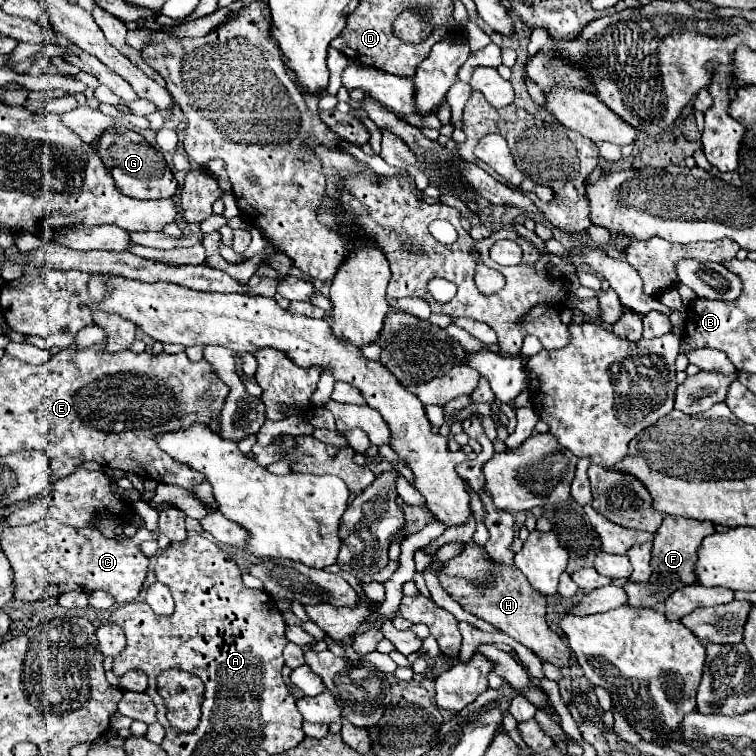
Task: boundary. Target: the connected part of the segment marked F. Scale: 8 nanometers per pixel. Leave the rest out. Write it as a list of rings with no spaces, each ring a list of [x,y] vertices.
[[[664,517],[660,529],[654,533],[654,549],[652,549],[652,575],[646,583],[626,581],[624,591],[628,595],[630,607],[658,607],[662,605],[674,591],[692,585],[694,579],[694,561],[698,547],[706,535],[714,533],[714,525],[710,521],[696,521],[688,517]]]

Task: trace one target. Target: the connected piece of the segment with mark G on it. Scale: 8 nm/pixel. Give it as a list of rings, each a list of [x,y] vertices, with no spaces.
[[[114,127],[106,135],[98,139],[98,155],[108,167],[110,175],[116,181],[116,187],[120,193],[134,197],[134,199],[166,199],[174,197],[178,191],[178,181],[174,179],[168,163],[164,161],[162,153],[154,149],[140,133],[124,129],[124,127]]]

